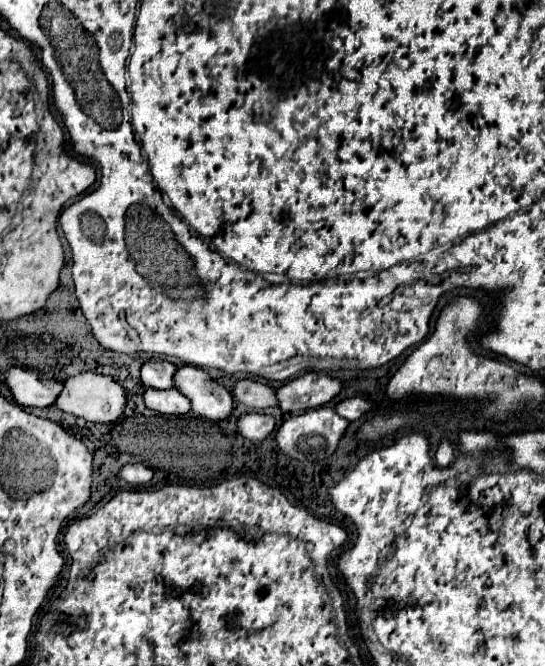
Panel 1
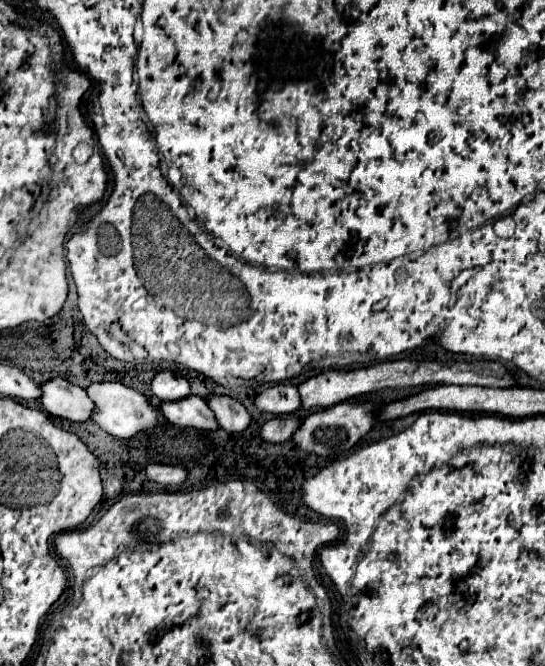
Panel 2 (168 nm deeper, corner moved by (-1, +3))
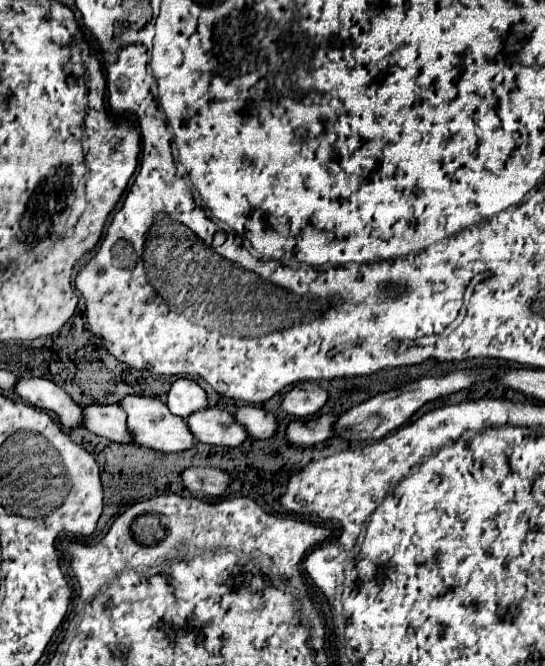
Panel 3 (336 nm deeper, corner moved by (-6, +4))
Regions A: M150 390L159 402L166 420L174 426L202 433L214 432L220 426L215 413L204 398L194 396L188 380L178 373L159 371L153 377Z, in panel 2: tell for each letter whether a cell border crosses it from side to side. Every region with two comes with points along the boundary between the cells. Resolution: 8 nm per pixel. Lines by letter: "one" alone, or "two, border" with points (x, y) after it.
A: two, border (191, 395), (189, 394), (179, 400), (159, 403)

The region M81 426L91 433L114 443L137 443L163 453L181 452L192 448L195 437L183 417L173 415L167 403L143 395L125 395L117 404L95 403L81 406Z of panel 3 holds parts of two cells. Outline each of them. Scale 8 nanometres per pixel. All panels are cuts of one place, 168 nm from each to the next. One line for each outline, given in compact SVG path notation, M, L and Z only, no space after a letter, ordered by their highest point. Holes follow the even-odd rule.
M125 395L117 402L127 415L127 429L133 443L163 453L181 452L192 448L195 437L183 417L173 415L167 403L143 395Z
M95 403L81 406L83 419L81 426L91 433L114 443L133 443L127 429L126 412L118 404Z

